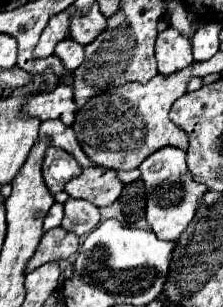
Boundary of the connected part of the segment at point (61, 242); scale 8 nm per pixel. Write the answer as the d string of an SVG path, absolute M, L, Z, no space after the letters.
M52 228L44 232L34 256L26 264L26 272L32 272L34 268L52 262L52 260L64 260L72 256L78 250L78 236L64 230L64 228Z

